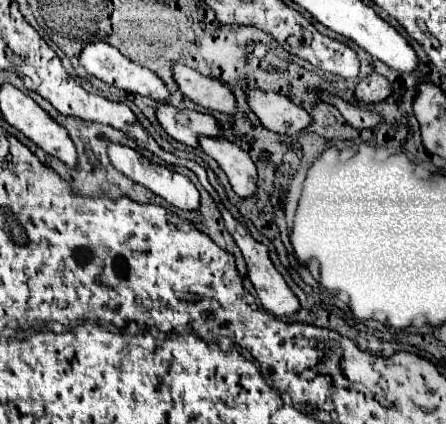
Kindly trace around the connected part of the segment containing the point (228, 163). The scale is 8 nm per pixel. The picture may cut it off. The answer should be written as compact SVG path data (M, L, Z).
M200 138L200 148L218 162L218 166L226 172L232 190L240 198L250 198L256 194L256 166L252 158L222 138Z

